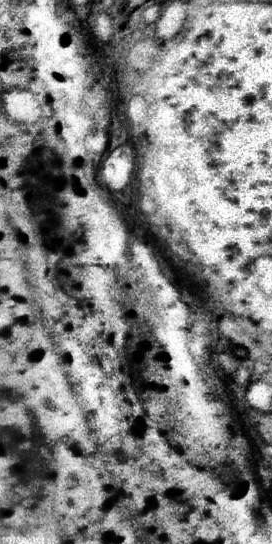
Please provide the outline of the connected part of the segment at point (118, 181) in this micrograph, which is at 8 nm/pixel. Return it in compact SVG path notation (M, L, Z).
M124 144L108 154L102 162L100 178L108 190L124 190L130 184L134 172L134 150Z

